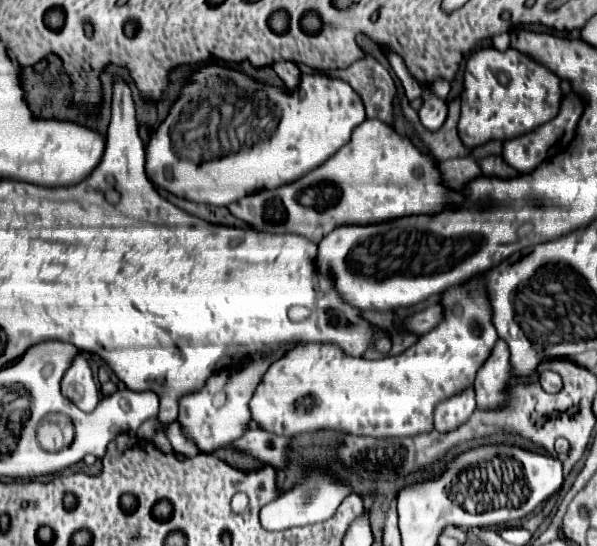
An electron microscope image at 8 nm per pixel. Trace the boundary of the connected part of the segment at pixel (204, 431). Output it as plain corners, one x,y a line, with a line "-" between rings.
262,361
250,363
248,369
230,367
230,371
220,371
218,375
214,375
214,379
210,379
210,383
202,387
202,391
194,391
194,395
186,395
186,399
182,399
178,421
184,433
188,433
196,441
202,453
224,447
226,443
232,443
234,439
238,439
238,435
242,435
250,421
248,401
268,367
270,363

